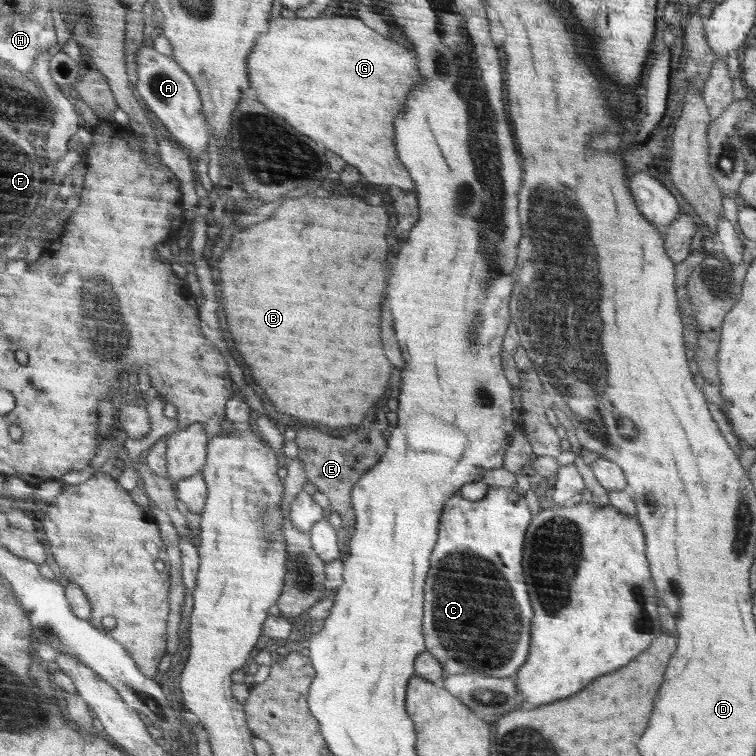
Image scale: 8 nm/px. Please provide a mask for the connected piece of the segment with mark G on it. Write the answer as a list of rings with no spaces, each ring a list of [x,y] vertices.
[[[334,16],[326,17],[314,17],[311,19],[304,19],[300,17],[286,18],[277,17],[273,18],[269,24],[270,30],[260,36],[256,41],[254,47],[252,47],[251,54],[247,56],[247,70],[248,76],[252,76],[251,90],[252,96],[256,100],[260,100],[270,112],[274,112],[276,116],[282,116],[290,126],[294,126],[298,132],[310,136],[312,140],[318,140],[322,142],[328,150],[332,150],[334,154],[338,154],[340,158],[344,158],[347,164],[356,167],[363,180],[368,180],[372,184],[386,184],[386,186],[398,186],[402,190],[412,190],[414,188],[414,182],[410,178],[410,174],[406,172],[406,168],[400,164],[398,156],[396,156],[396,148],[392,146],[394,142],[394,128],[392,128],[392,122],[394,122],[394,116],[402,110],[404,102],[406,102],[406,94],[408,90],[420,82],[418,78],[418,72],[416,72],[416,58],[412,52],[408,52],[406,48],[402,48],[400,44],[380,36],[376,30],[364,26],[364,22],[359,17],[344,17],[344,16]]]

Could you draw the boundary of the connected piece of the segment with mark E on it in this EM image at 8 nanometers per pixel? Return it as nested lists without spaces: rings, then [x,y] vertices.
[[[372,408],[360,426],[348,430],[345,436],[335,438],[324,434],[319,428],[300,428],[294,442],[298,446],[297,459],[302,460],[307,482],[314,484],[330,501],[330,508],[338,512],[342,528],[350,533],[355,528],[355,511],[351,504],[351,492],[358,478],[375,466],[387,450],[387,442],[396,428],[386,420],[380,408]]]

